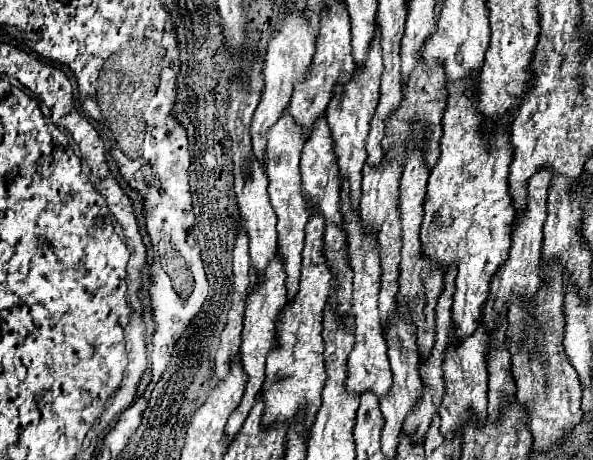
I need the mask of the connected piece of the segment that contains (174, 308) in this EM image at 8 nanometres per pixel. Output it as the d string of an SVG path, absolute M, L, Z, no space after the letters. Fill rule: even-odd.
M154 261L154 265L150 267L150 273L152 273L152 285L150 285L150 297L152 297L152 307L154 307L154 321L156 321L156 333L152 337L152 343L154 343L154 351L150 355L150 361L152 361L152 380L148 384L144 394L137 398L126 413L120 415L120 421L118 423L130 423L130 437L136 433L140 421L142 421L142 413L146 411L146 403L148 403L153 388L156 383L163 377L166 367L168 367L168 361L170 361L170 355L176 347L176 341L182 337L182 333L186 329L190 329L198 317L198 313L202 311L204 307L204 301L208 297L208 279L202 271L194 271L194 287L192 287L192 295L182 299L174 287L172 287L172 279L168 277L168 273L160 267L158 261ZM200 273L200 275L198 275Z

